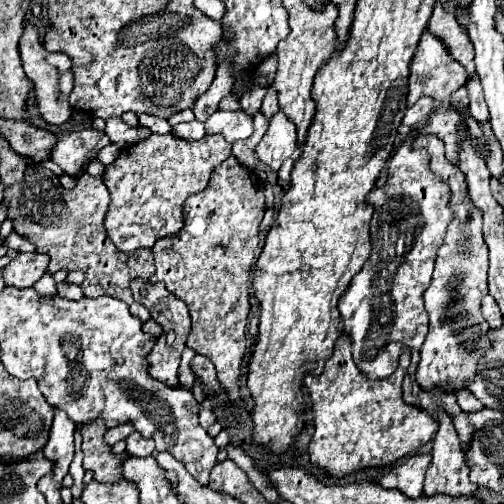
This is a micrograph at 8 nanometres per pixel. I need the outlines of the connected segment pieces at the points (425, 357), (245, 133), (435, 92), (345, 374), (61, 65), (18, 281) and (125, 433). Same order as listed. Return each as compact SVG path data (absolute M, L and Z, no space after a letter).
M410 132L408 138L414 138L416 148L426 146L432 154L430 168L444 178L452 188L450 208L454 210L454 220L448 224L446 240L438 248L434 278L430 288L424 294L426 312L430 316L430 330L426 342L420 348L420 364L416 370L416 382L424 390L444 390L456 394L458 390L466 388L466 382L476 376L478 360L490 348L488 336L480 328L482 314L480 302L488 294L488 246L484 244L482 236L482 216L476 206L468 202L468 188L466 176L444 158L444 144L436 140L436 136L420 136L418 132Z
M242 110L238 112L214 112L206 120L206 132L208 134L222 134L228 142L236 142L242 138L248 138L254 132L252 118L246 116Z
M424 32L416 54L412 58L410 64L410 76L408 76L408 106L414 106L418 98L422 96L430 96L438 102L444 102L450 98L450 94L454 90L458 90L460 86L466 84L466 72L462 64L456 64L456 60L452 60L448 56L448 52L444 52L444 44L440 44L440 40L436 40L430 32Z
M348 334L338 338L324 372L304 378L312 398L316 430L308 448L314 466L322 468L328 476L340 478L366 468L390 466L432 440L438 432L438 422L428 416L428 412L420 412L420 408L412 408L402 400L402 380L408 372L408 364L410 352L404 352L404 356L400 356L400 368L396 368L392 378L378 382L364 380L352 362Z
M24 24L24 34L20 38L20 56L22 56L22 68L26 72L26 76L32 80L34 84L34 94L36 94L36 104L38 110L42 114L42 118L48 124L60 126L64 124L70 116L72 116L72 106L68 104L68 96L74 88L74 78L72 78L72 62L66 54L52 54L46 52L44 46L38 42L38 32L34 26Z
M40 252L32 254L18 254L8 266L4 266L4 284L16 288L30 288L34 286L46 272L48 256Z
M122 424L122 426L114 426L114 428L110 428L110 432L106 434L106 440L110 442L110 444L116 444L116 442L120 442L120 440L124 440L124 438L128 438L132 432L134 432L136 428L132 426L132 424Z

